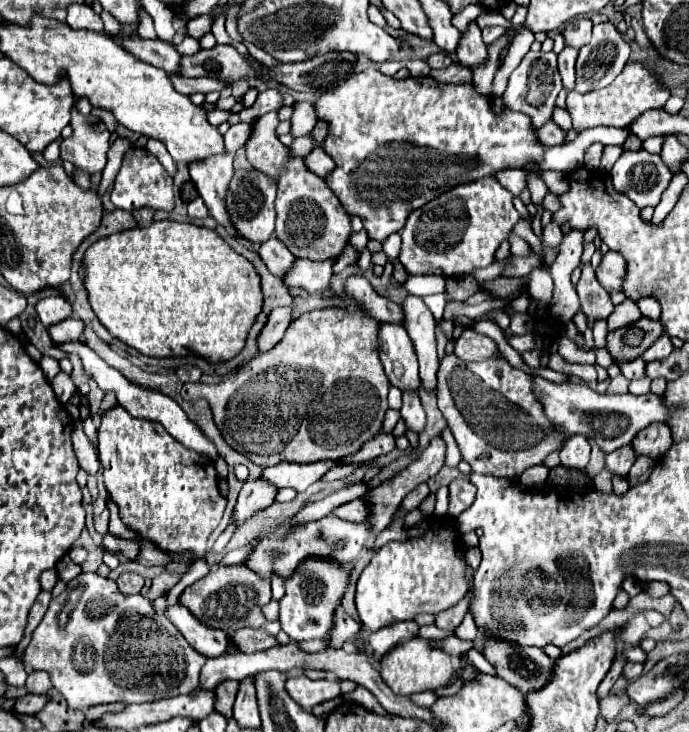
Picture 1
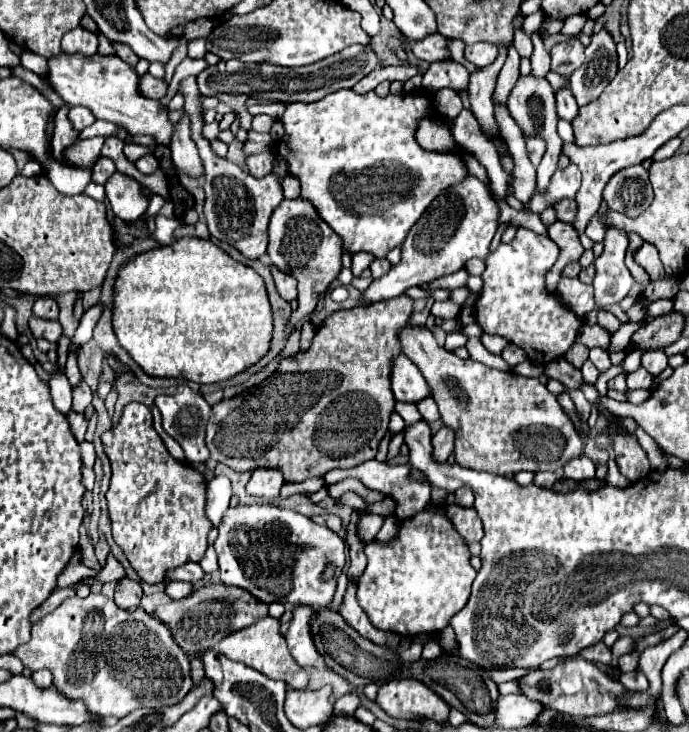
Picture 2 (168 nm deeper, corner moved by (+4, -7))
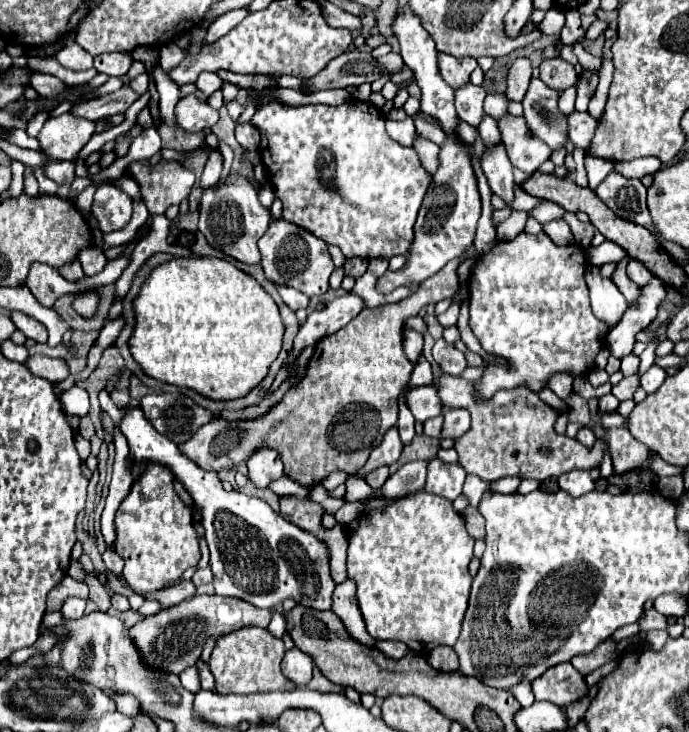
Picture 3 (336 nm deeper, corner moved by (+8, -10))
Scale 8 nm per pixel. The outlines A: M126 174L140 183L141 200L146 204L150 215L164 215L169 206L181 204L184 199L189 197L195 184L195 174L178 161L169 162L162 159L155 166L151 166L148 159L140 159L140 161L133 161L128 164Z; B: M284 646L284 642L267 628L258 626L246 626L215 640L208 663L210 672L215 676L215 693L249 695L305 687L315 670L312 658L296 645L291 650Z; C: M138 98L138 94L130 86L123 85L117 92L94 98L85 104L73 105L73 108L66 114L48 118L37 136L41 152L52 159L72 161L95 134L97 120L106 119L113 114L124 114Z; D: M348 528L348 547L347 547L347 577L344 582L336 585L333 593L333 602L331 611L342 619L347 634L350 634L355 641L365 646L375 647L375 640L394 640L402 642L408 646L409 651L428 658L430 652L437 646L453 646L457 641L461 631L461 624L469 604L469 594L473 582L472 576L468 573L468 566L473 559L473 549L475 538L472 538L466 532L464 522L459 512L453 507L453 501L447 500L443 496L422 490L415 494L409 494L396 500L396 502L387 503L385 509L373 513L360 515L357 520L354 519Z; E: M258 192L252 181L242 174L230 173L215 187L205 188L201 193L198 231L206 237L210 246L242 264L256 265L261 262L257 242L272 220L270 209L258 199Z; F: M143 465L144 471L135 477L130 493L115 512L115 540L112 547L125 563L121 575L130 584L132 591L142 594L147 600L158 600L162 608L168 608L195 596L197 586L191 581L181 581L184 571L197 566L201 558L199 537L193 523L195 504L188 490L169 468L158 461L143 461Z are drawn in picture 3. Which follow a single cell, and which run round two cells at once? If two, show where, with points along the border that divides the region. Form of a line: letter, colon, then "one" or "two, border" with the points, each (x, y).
A: one
B: two, border (287, 650), (281, 659), (280, 670), (295, 686)
C: two, border (69, 112), (82, 116), (95, 121)
D: two, border (347, 577), (354, 580), (355, 597), (365, 629), (375, 639)
E: one
F: two, border (180, 581), (161, 588), (142, 594)

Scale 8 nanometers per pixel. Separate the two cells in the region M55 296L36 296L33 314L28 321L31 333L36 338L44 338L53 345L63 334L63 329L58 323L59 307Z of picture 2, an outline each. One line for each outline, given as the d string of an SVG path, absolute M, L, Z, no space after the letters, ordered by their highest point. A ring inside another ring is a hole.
M36 296L34 301L33 314L42 319L57 321L59 318L59 307L55 296Z
M34 314L30 317L28 321L31 329L31 333L36 338L44 338L46 341L50 342L53 345L56 345L56 342L63 334L63 329L58 323L59 321L50 321L42 319L41 317L36 317Z

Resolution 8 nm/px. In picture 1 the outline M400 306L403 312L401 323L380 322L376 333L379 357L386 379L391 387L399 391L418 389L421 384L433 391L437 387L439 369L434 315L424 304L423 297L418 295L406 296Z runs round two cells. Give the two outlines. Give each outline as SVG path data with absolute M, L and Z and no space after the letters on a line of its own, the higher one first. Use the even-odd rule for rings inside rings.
M418 295L406 296L400 306L403 312L402 327L410 336L411 343L414 343L421 384L433 391L437 387L439 369L434 315L424 304L423 297Z
M380 322L376 335L380 361L391 387L399 391L418 389L419 362L414 343L402 323Z

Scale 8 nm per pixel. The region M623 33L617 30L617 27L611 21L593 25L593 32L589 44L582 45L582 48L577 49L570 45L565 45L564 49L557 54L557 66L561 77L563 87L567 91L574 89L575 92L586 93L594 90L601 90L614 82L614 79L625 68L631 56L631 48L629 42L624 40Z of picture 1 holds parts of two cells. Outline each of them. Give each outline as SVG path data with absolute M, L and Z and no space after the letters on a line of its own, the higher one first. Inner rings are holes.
M611 21L593 25L593 32L589 44L582 45L578 51L575 63L574 91L579 93L601 90L614 82L614 79L625 68L631 56L629 42L624 40L623 33Z
M565 45L564 49L557 54L557 66L561 77L563 87L567 91L574 88L576 75L575 63L577 60L579 49L570 45Z

